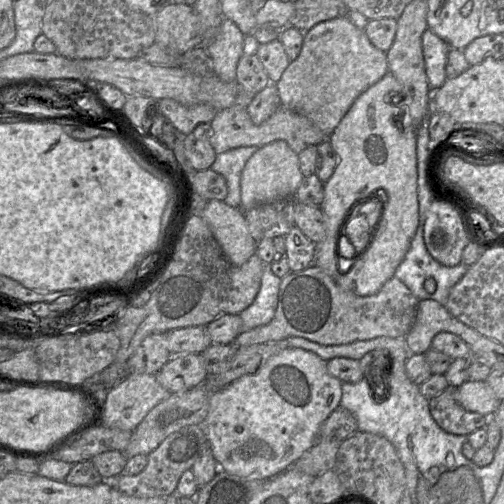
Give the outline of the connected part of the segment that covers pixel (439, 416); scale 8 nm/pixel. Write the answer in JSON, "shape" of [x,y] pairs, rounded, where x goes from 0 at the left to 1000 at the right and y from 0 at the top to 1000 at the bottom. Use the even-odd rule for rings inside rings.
{"shape":[[[891,766],[851,794],[855,825],[883,857],[931,863],[950,849],[964,849],[972,825],[923,813],[903,792],[907,768]]]}

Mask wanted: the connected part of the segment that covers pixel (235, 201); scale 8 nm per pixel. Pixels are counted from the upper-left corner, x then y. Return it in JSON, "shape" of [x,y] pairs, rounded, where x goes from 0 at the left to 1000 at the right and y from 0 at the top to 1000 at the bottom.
{"shape":[[[492,290],[474,292],[440,306],[433,306],[417,335],[440,347],[450,363],[452,383],[444,401],[464,413],[476,411],[478,377],[476,355],[478,343],[494,313],[508,302],[514,292]]]}

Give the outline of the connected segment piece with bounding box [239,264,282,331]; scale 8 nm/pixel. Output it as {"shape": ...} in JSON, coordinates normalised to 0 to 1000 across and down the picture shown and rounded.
{"shape":[[[538,524],[524,526],[516,575],[502,601],[474,621],[482,657],[534,641],[552,607],[552,585],[560,552],[538,536]]]}

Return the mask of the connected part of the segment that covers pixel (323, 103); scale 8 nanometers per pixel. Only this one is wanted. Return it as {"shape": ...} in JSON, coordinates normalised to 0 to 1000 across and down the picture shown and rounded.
{"shape":[[[687,32],[635,44],[603,63],[599,97],[591,113],[575,121],[548,165],[558,208],[615,236],[653,276],[706,194],[750,163],[770,143],[766,103],[744,93],[720,58],[704,52]]]}

